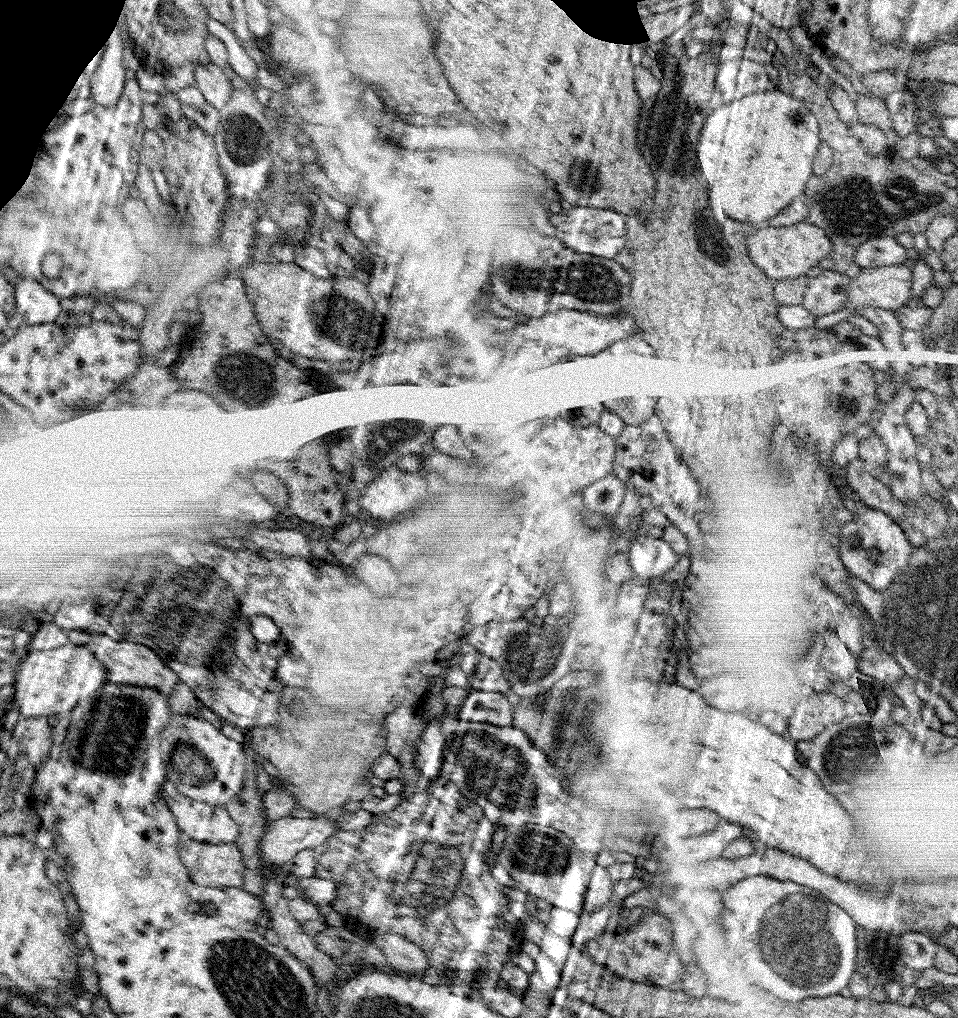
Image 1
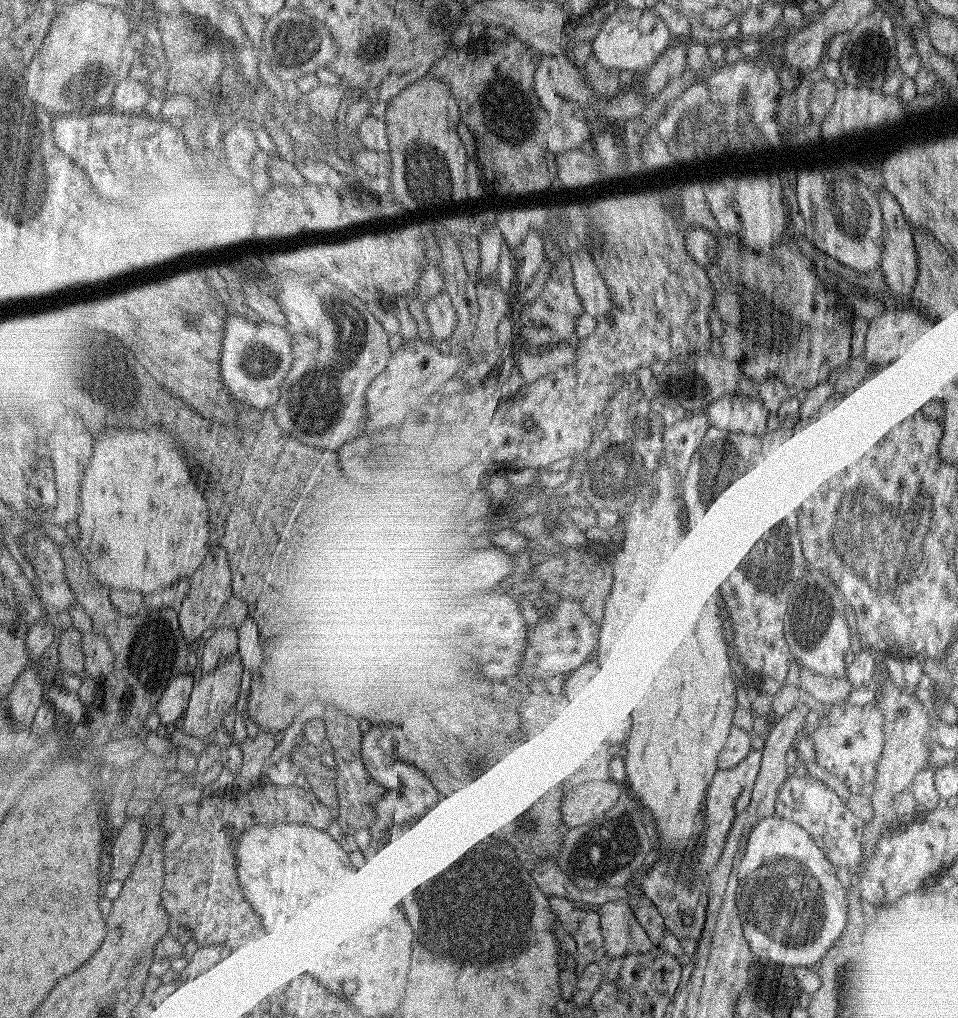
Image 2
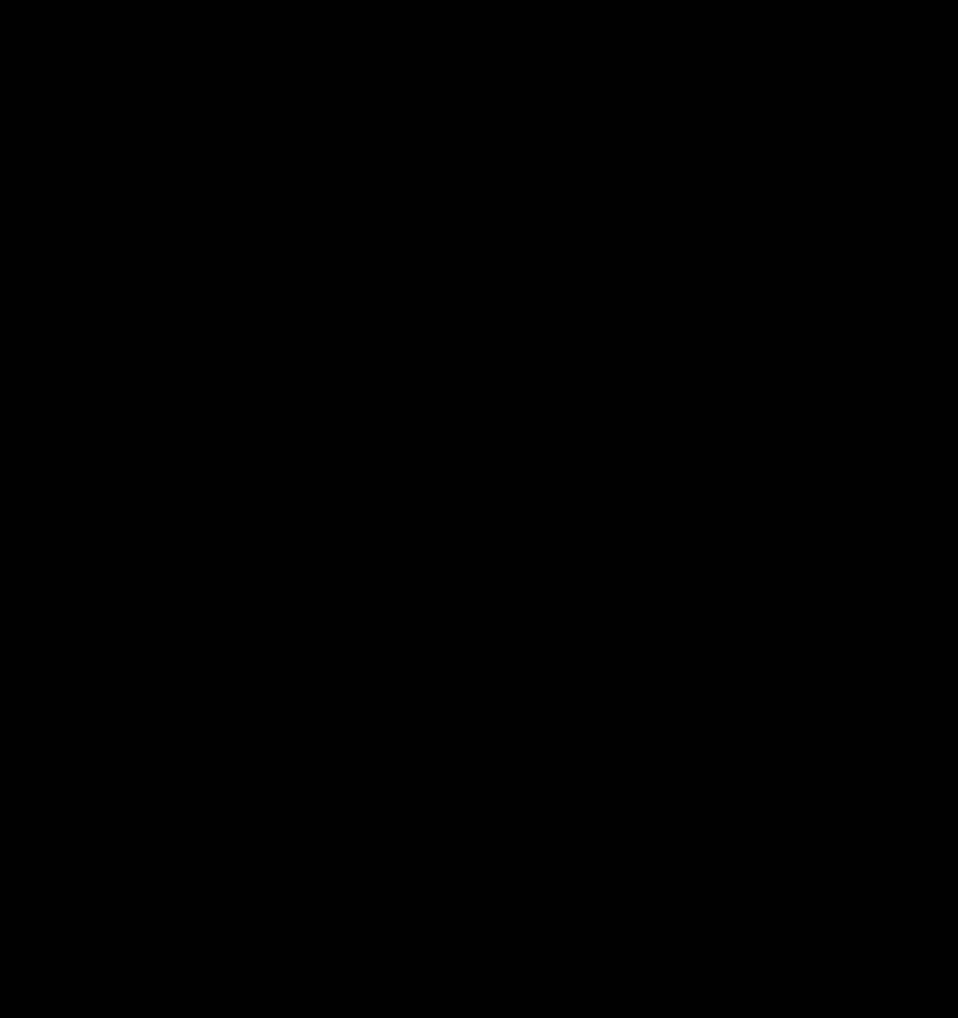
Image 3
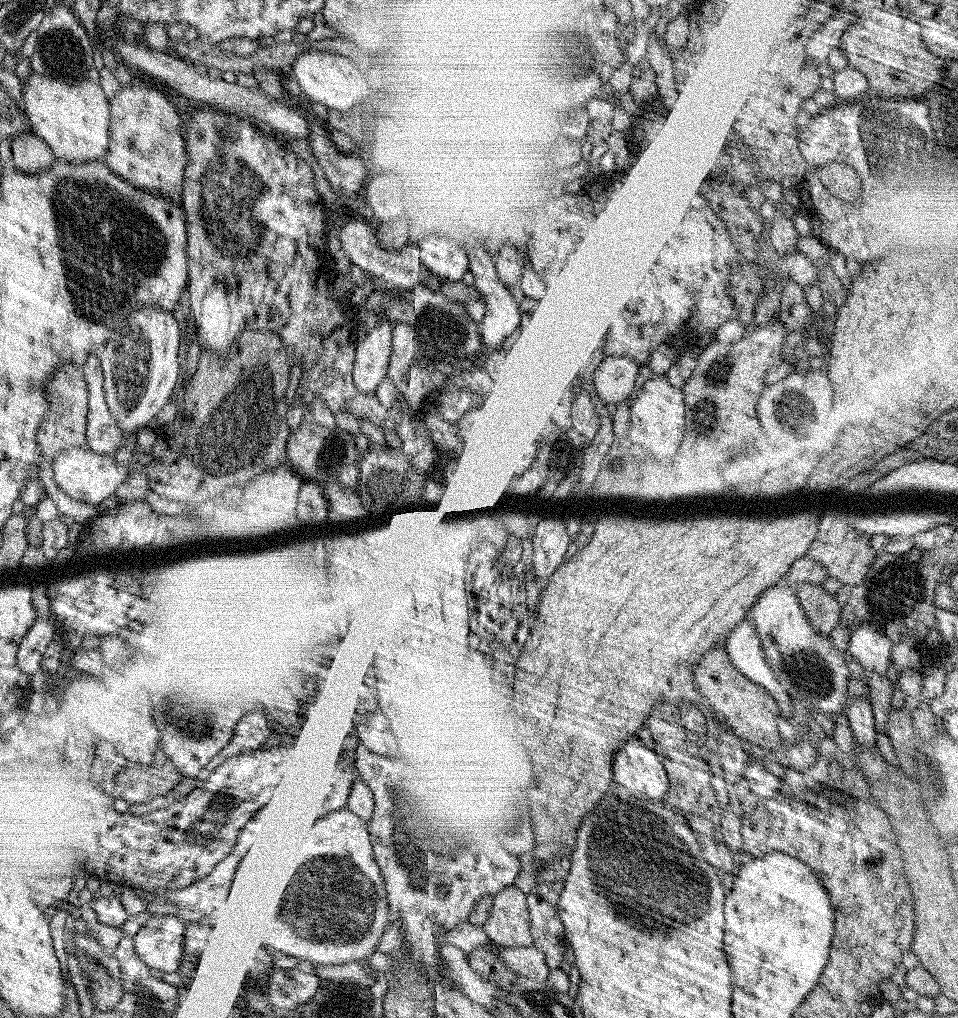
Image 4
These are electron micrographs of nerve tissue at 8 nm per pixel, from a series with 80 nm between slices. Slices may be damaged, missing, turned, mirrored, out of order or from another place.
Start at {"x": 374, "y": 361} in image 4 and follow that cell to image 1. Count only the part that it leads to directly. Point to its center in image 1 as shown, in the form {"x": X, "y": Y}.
{"x": 374, "y": 572}

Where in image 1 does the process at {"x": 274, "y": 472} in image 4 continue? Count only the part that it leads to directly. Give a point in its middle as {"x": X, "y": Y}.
{"x": 429, "y": 757}

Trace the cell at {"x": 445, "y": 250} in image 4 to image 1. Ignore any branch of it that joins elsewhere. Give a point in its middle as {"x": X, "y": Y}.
{"x": 393, "y": 491}

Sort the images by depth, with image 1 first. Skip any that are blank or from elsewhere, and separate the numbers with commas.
1, 2, 4

